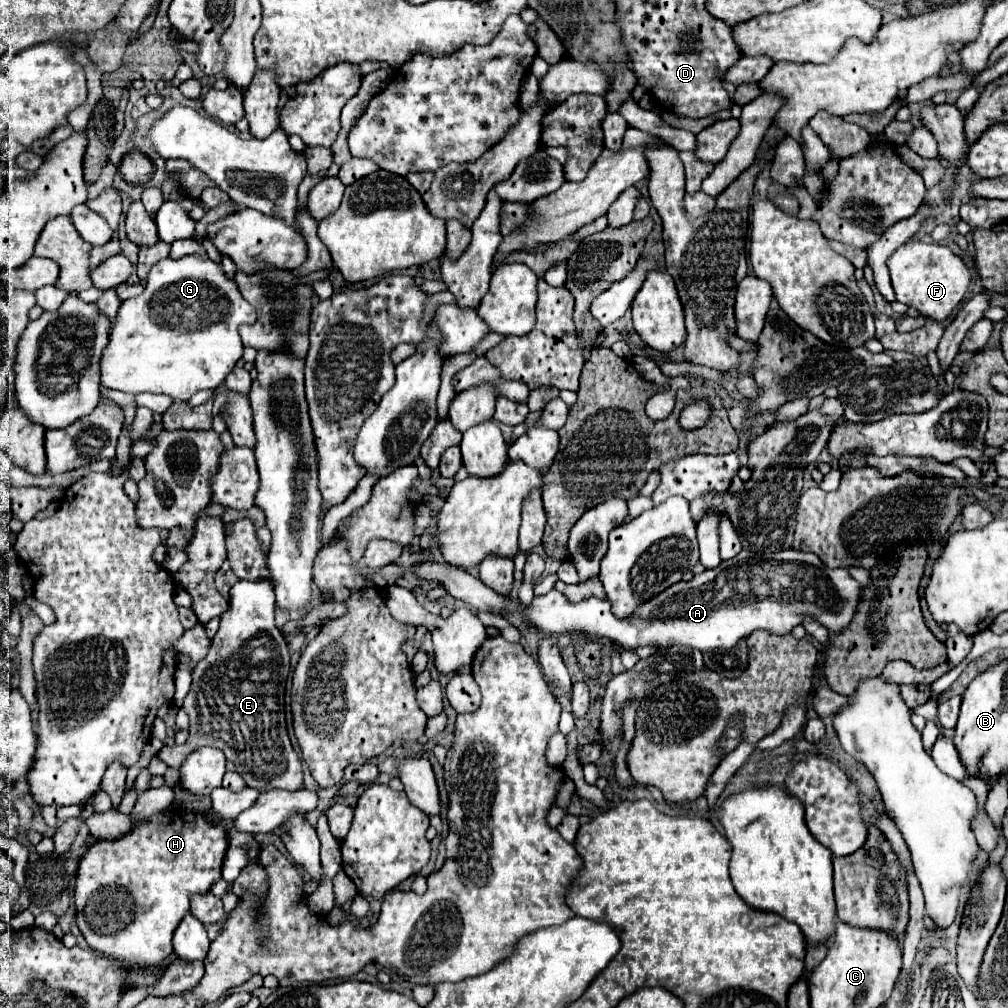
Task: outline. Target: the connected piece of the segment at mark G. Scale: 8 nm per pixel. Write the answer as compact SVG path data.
M194 254L180 260L164 258L150 270L144 292L124 300L118 310L110 342L100 360L102 384L130 394L168 394L176 402L188 400L198 390L216 390L242 358L242 340L238 334L240 324L254 322L256 312L240 296L236 282L224 274L218 262Z

